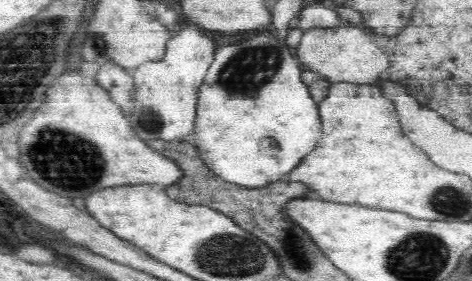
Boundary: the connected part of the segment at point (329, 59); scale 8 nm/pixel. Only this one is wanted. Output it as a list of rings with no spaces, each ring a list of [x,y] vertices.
[[[339,23],[326,28],[311,28],[302,32],[300,42],[293,49],[305,69],[319,72],[333,83],[377,84],[382,71],[389,67],[388,55],[374,44],[371,31],[360,25]]]

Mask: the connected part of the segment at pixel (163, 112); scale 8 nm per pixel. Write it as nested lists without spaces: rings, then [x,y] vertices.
[[[194,23],[185,24],[178,32],[170,32],[160,60],[148,60],[140,67],[129,69],[135,89],[127,116],[132,131],[141,139],[182,139],[193,132],[200,87],[218,48],[214,38],[206,34],[206,30]]]

